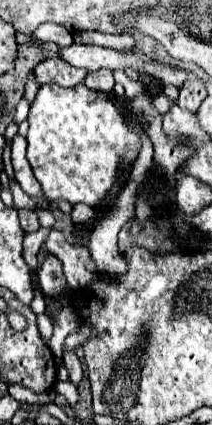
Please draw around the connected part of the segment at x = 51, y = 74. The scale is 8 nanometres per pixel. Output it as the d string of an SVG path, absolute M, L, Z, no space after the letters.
M48 57L34 69L34 77L36 77L38 85L56 83L60 87L74 87L74 85L82 83L86 73L88 73L86 69L72 67L70 63L66 63L60 57Z

